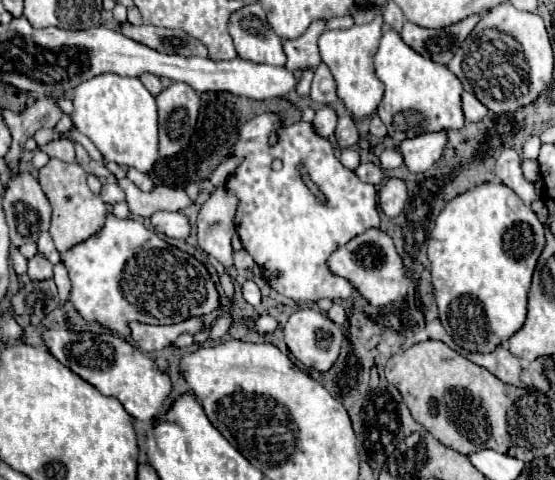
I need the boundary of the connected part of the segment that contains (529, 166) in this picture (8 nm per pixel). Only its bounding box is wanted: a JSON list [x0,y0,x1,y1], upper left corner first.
[521,161,539,183]

